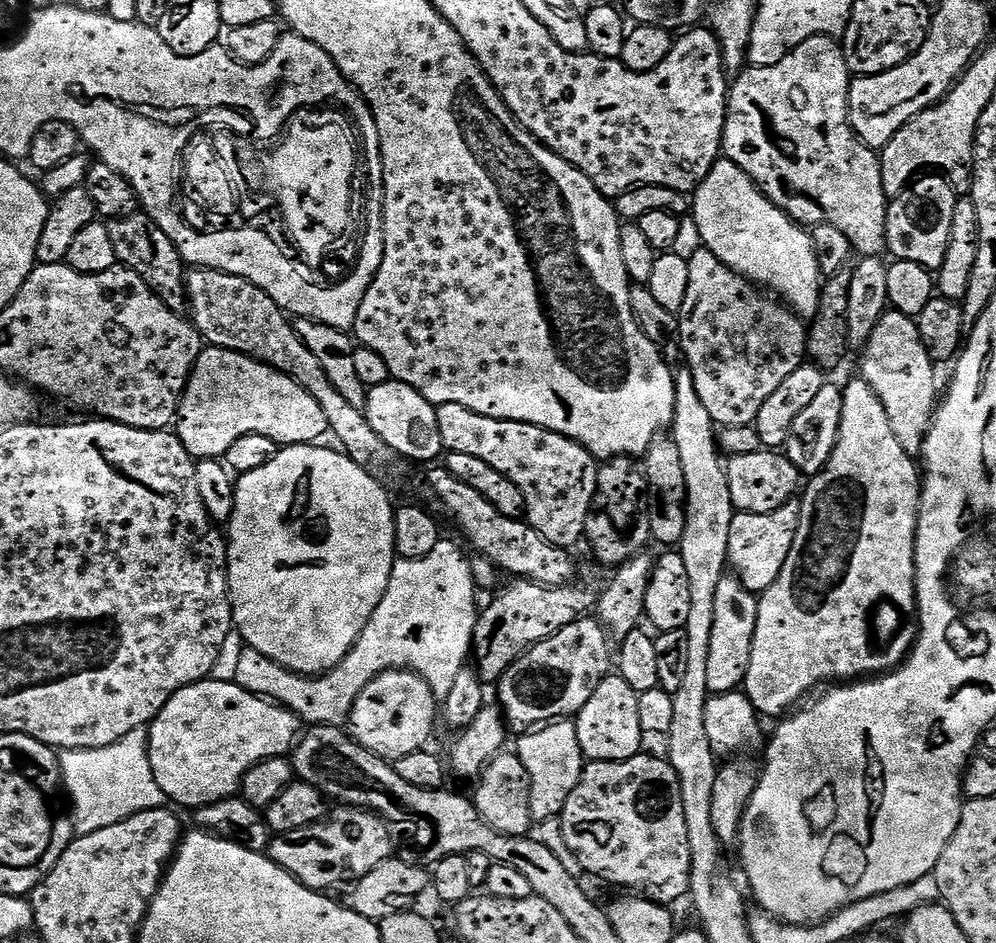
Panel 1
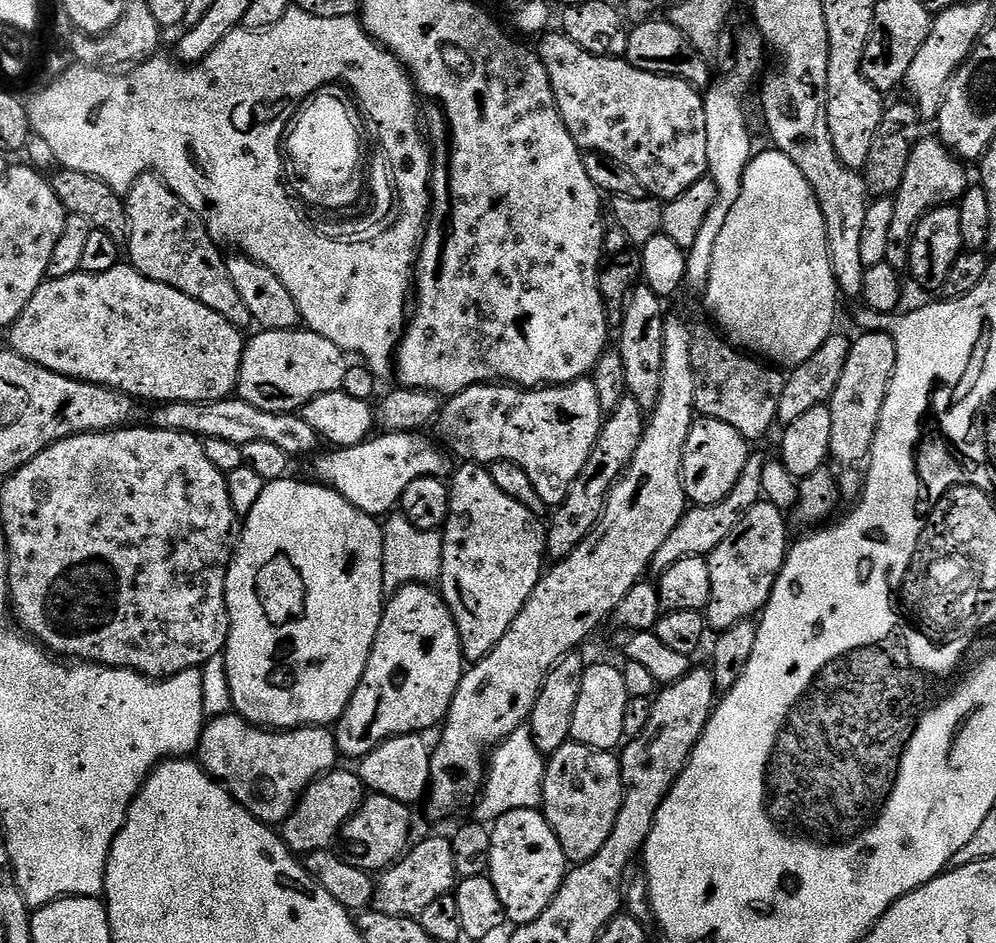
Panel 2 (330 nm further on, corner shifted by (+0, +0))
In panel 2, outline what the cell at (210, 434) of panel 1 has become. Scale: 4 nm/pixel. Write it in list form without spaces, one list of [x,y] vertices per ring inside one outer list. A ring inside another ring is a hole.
[[[267,330],[257,331],[257,336],[247,341],[244,346],[244,357],[240,367],[240,382],[238,385],[239,399],[258,406],[258,410],[267,412],[290,412],[299,413],[318,394],[330,394],[343,389],[346,370],[349,361],[346,353],[334,342],[322,338],[318,334],[307,330],[293,330],[291,332],[269,332]]]

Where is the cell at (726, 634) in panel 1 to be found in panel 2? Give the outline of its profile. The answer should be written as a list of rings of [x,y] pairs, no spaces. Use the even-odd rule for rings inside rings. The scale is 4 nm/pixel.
[[[761,502],[756,504],[730,530],[730,535],[706,557],[710,566],[710,602],[706,609],[706,624],[717,633],[724,632],[743,620],[751,620],[763,613],[778,574],[788,557],[790,539],[785,513],[778,506]]]

